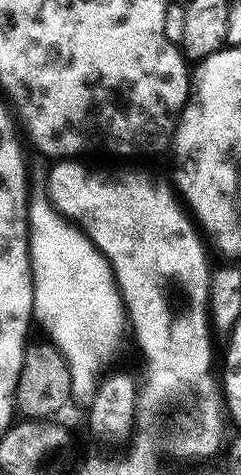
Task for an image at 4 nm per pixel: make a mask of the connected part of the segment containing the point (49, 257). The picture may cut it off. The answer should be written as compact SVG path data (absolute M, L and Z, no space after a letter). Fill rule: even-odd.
M48 198L29 200L29 264L33 274L33 317L46 331L54 347L67 361L71 373L71 396L89 405L105 366L117 355L121 338L127 335L127 312L113 267L76 223L69 222Z

